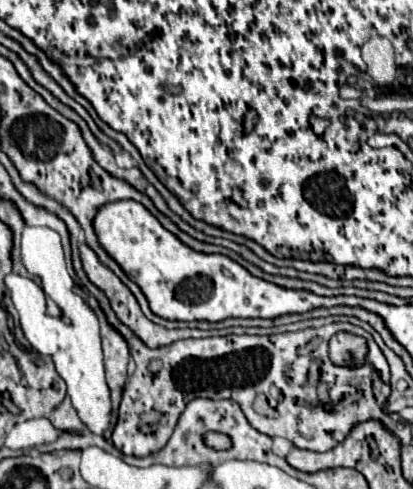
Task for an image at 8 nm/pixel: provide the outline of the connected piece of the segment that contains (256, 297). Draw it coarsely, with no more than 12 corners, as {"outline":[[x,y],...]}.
{"outline":[[143,204],[97,212],[101,246],[161,318],[277,318],[287,290],[195,252]]}

